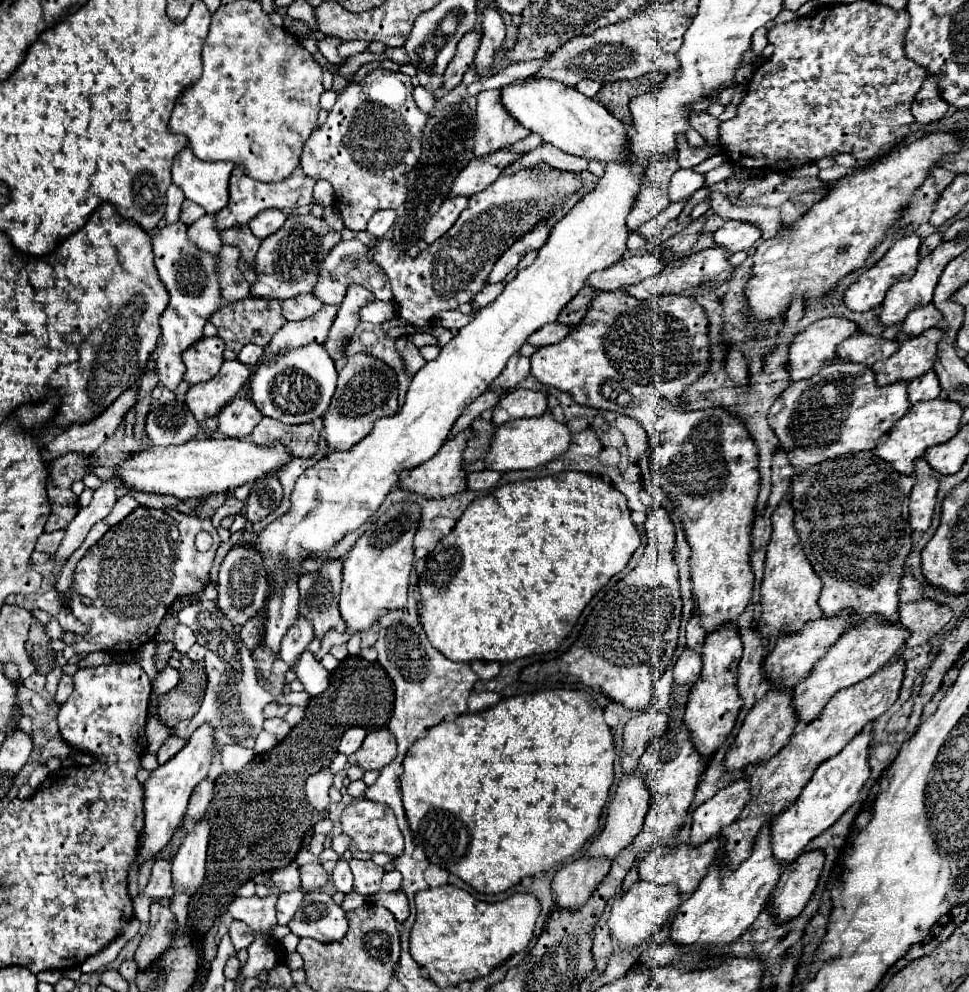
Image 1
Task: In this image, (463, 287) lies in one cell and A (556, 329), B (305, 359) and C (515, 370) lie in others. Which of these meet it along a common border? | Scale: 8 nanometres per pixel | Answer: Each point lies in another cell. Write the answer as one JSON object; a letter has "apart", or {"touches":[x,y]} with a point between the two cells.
{"A":"apart","B":"apart","C":"apart"}

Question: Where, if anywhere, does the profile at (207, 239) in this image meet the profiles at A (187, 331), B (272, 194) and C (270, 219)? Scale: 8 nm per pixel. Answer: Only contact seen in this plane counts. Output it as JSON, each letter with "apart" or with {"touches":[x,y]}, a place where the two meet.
{"A":{"touches":[196,245]},"B":{"touches":[214,225]},"C":"apart"}

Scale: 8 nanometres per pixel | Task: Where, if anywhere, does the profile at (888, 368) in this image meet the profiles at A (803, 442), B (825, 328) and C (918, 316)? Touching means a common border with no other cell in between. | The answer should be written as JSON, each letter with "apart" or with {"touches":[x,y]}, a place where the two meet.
{"A":{"touches":[885,384]},"B":"apart","C":{"touches":[921,332]}}

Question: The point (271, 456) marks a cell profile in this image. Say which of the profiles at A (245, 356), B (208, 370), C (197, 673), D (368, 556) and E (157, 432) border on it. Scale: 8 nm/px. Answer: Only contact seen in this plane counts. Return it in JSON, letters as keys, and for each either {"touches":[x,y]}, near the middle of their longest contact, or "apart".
{"A":"apart","B":"apart","C":"apart","D":"apart","E":{"touches":[175,444]}}

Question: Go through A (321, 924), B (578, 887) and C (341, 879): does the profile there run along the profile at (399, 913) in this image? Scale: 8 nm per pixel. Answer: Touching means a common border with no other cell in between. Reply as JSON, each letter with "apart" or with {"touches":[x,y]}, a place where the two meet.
{"A":"apart","B":"apart","C":"apart"}

